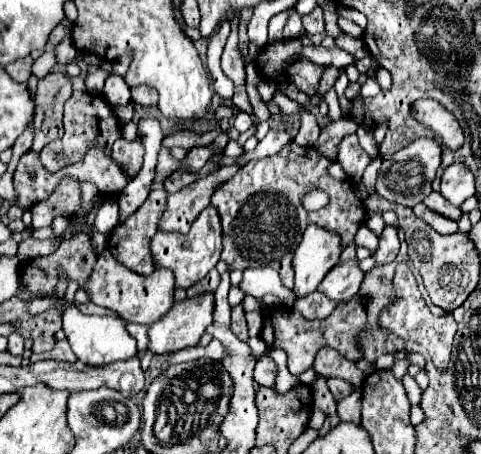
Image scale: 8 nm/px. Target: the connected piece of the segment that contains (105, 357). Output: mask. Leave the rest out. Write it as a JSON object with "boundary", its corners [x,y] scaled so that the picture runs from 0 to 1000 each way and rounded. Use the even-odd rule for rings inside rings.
{"boundary":[[[143,621],[135,648],[141,674],[133,683],[133,718],[129,718],[162,793],[170,793],[175,802],[187,802],[187,806],[216,806],[216,802],[229,802],[241,793],[274,789],[283,780],[283,749],[266,736],[258,705],[233,700],[233,696],[175,696],[150,665],[162,637],[164,630],[158,621]]]}

